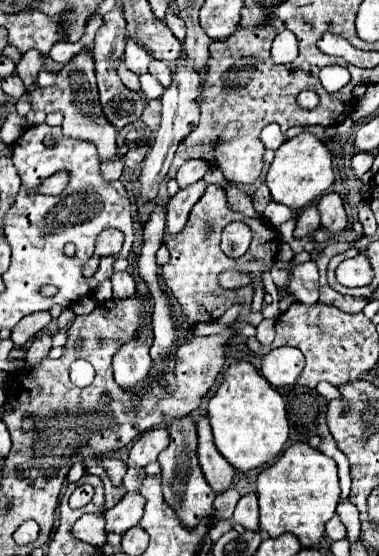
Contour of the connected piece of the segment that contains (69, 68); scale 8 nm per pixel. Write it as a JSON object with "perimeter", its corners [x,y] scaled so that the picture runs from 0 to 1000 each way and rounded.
{"perimeter":[[[208,95],[187,113],[177,113],[150,131],[145,153],[119,156],[119,160],[92,156],[87,164],[71,164],[66,171],[82,178],[87,200],[166,203],[166,243],[251,257],[266,293],[288,293],[288,290],[309,286],[309,228],[288,225],[288,218],[266,196],[256,149],[251,149],[251,128],[245,128],[245,103],[235,103],[230,95]]]}

